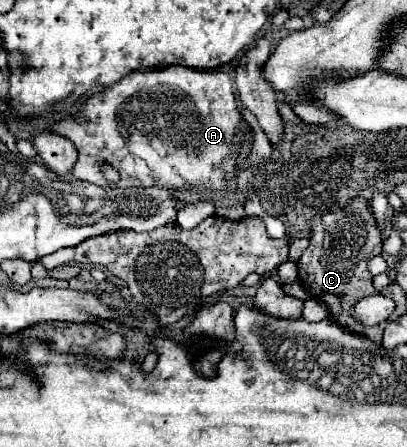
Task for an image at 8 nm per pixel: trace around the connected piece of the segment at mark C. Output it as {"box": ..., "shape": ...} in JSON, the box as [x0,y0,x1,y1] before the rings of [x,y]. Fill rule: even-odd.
{"box":[297,199,385,345],"shape":[[[355,199],[347,209],[331,211],[323,217],[315,217],[311,225],[311,243],[303,251],[297,267],[299,281],[307,289],[307,293],[325,305],[329,311],[329,319],[339,327],[357,333],[375,345],[381,343],[385,323],[375,327],[365,327],[351,317],[351,307],[355,301],[377,293],[373,289],[373,275],[367,271],[367,263],[371,257],[381,253],[383,235],[375,225],[373,211],[363,199]]]}

